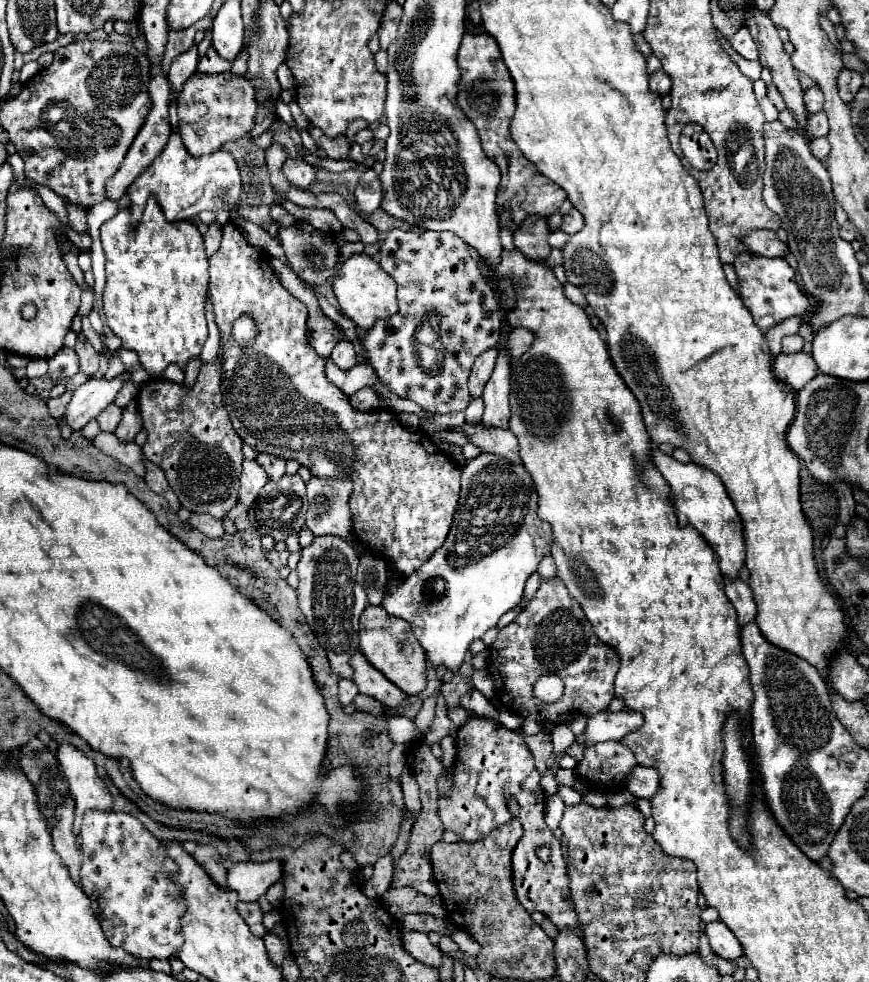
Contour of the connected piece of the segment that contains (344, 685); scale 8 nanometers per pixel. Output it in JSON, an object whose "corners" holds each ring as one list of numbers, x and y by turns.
{"corners":[[340,679,340,689,338,689,338,699,342,705,350,705,352,699,358,695,358,687,352,679]]}

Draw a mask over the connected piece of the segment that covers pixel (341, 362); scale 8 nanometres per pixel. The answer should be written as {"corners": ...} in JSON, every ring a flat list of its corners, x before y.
{"corners":[[338,343,334,349,332,349,332,361,340,367,340,369,352,369,358,361,356,361,356,353,354,353,354,347,350,343]]}

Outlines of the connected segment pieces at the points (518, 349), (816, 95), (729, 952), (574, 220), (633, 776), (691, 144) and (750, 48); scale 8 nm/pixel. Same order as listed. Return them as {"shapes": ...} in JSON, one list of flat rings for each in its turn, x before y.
{"shapes":[[[516,327,516,329,510,329,510,335,506,335,502,345,514,359,514,357,520,357,524,351,528,351,530,343,532,343,532,333,522,327]],[[812,85,810,89,804,91,804,105,810,115,816,111,822,111,822,91,818,85]],[[722,921,706,923,704,933,706,933,706,937,710,941,710,947,716,955,720,955,724,959,730,959,730,961,742,957,742,947,740,947,738,939,732,935,732,931]],[[572,209,568,215,564,215,564,223,562,223,560,229,570,233,570,235,574,235,574,233,578,233,582,229,582,223,584,223,582,213,578,209]],[[634,767,624,781,626,789,640,799,652,799,660,787,660,775,652,767]],[[688,123,680,135,680,149,696,169,710,169,716,163,716,151,710,137,696,123]],[[748,27,740,29,740,31,738,31,736,35,732,35,728,41,730,41,730,45,732,45,742,57,746,57,746,59,758,59,758,47,756,47,756,43,754,43]]]}

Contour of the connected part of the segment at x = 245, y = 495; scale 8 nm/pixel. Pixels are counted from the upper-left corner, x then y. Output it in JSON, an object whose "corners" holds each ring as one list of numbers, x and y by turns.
{"corners":[[244,461,242,463,242,475,240,475,240,497,238,503,246,509,252,507,254,499,258,497,260,489,266,485,268,475,256,461]]}

